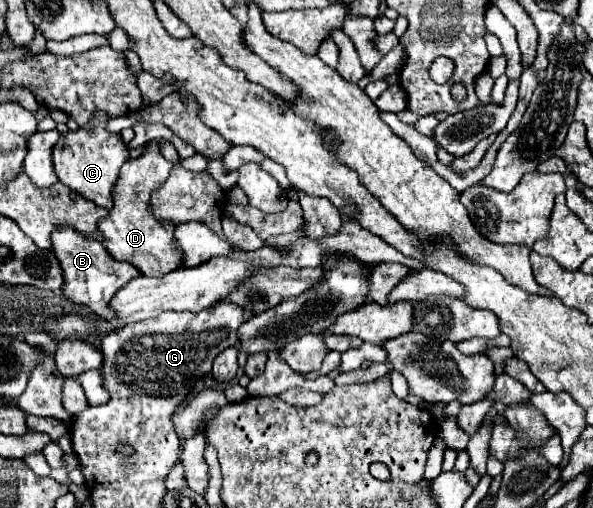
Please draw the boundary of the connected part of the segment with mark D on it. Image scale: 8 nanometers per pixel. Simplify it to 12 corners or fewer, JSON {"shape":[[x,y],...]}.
{"shape":[[152,142],[122,166],[98,222],[106,250],[146,276],[182,268],[174,224],[150,212],[174,166]]}

